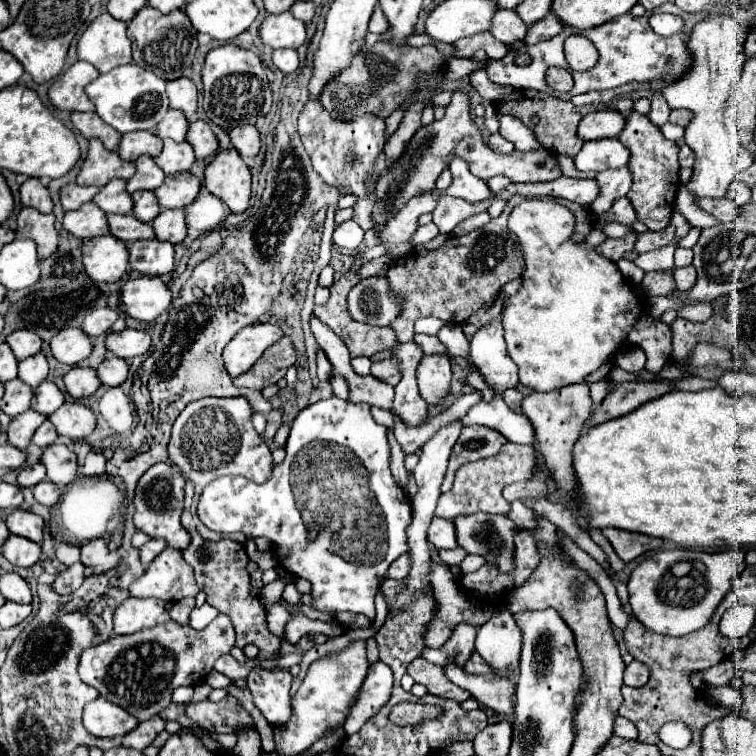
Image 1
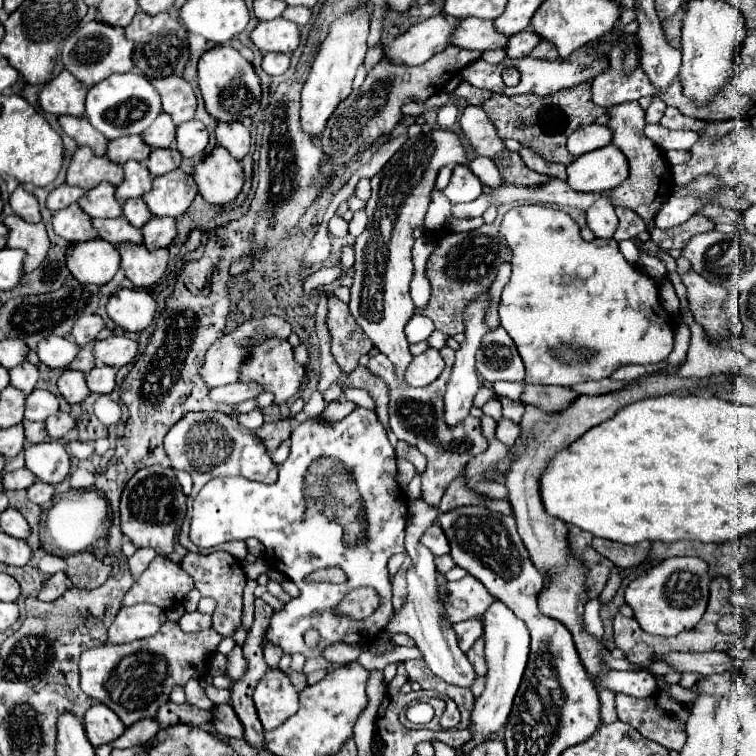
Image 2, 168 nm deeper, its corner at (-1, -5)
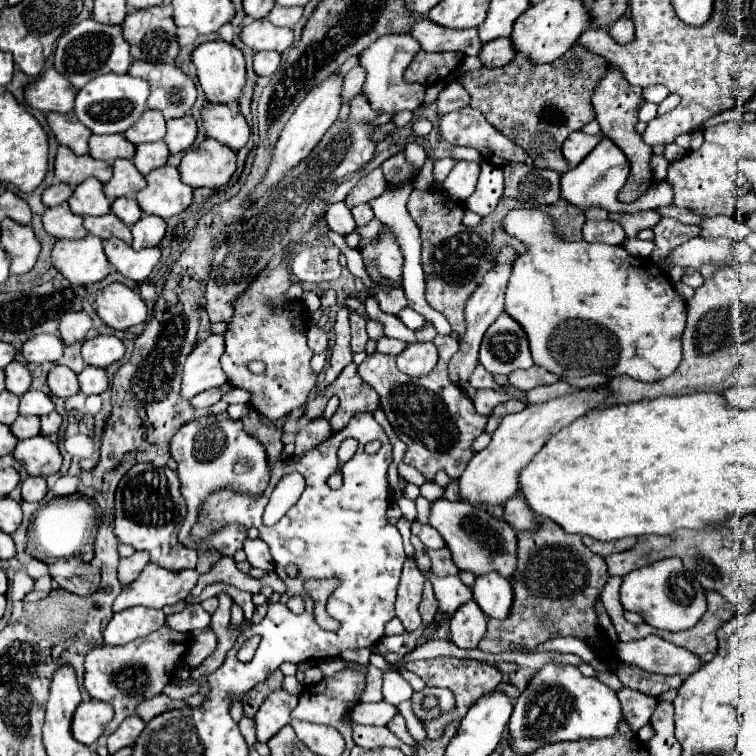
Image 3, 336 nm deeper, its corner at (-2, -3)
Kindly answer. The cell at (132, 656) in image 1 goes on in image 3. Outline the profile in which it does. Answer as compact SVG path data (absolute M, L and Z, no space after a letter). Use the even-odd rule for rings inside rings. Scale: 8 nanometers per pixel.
M164 625L158 631L150 633L148 637L130 641L124 647L102 645L102 647L94 647L86 655L86 663L84 663L84 667L86 667L86 673L84 673L86 691L92 695L92 699L106 701L114 707L114 717L108 723L108 727L104 727L104 733L102 733L104 737L108 737L120 725L122 719L134 715L134 709L140 701L162 693L162 689L172 679L176 663L186 655L188 643L190 643L190 635L172 631L170 627Z

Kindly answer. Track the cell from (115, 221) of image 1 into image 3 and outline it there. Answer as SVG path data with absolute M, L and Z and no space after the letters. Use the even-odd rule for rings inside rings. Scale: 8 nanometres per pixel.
M106 213L102 217L84 217L84 229L100 239L120 237L124 243L132 241L130 229L114 213Z

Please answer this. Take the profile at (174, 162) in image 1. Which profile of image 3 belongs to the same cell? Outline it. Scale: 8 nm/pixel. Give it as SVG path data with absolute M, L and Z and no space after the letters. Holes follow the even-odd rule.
M154 141L154 143L144 143L144 145L138 145L136 147L136 155L132 159L132 163L136 165L136 169L146 175L150 173L152 169L160 167L166 163L166 157L168 157L168 147L164 145L164 141Z

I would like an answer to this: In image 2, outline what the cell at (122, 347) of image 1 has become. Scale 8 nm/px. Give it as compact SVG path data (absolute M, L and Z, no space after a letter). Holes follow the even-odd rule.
M111 335L109 339L103 339L103 341L95 343L93 355L99 363L105 363L109 367L119 369L119 367L135 361L137 347L139 347L139 343L135 339Z

